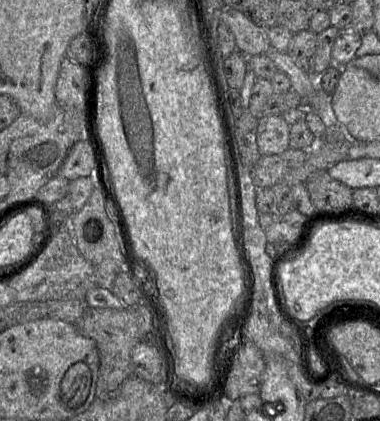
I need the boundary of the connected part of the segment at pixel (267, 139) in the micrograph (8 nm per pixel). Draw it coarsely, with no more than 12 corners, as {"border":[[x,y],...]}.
{"border":[[281,115],[258,119],[262,156],[289,147],[290,125]]}

